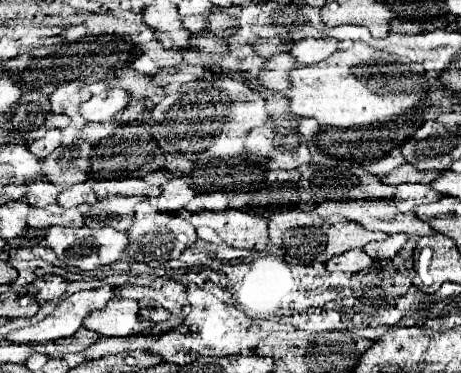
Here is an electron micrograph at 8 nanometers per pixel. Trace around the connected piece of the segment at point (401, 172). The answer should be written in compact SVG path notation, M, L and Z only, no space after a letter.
M409 163L393 169L391 173L383 175L381 181L387 185L401 185L401 183L431 183L439 177L439 171L417 171Z

